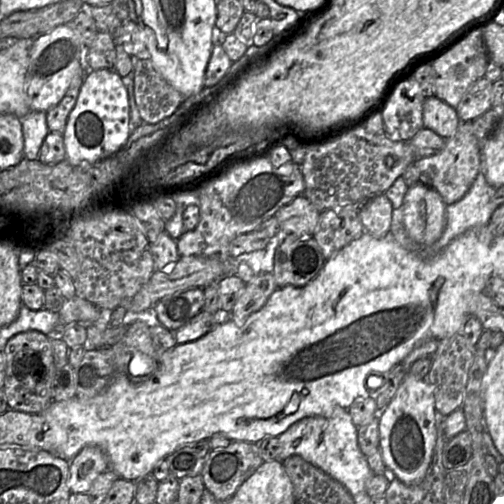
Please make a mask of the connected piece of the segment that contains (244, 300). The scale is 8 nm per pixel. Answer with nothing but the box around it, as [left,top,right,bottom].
[228,273,276,326]

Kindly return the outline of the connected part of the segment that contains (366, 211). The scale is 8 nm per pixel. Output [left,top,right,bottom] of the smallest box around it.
[358,193,392,238]

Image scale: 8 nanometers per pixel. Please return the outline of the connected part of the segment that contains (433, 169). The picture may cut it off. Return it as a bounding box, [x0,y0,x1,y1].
[414,121,482,205]

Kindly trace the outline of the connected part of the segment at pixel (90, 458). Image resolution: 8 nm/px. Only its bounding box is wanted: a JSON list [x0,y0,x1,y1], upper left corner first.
[68,446,109,493]

